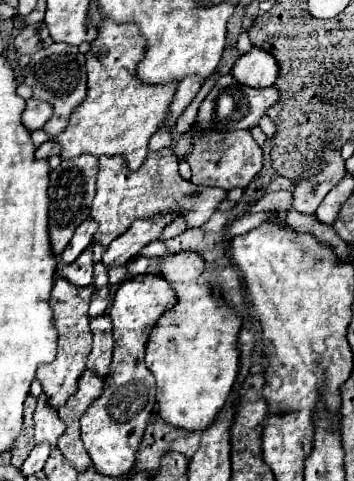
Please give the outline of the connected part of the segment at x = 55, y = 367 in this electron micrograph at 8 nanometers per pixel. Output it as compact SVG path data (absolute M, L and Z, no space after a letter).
M58 277L54 283L54 291L50 295L50 305L56 311L54 323L60 331L58 353L52 363L40 365L36 371L36 377L40 379L44 393L52 407L64 405L66 399L78 391L78 375L86 369L86 359L92 349L92 331L90 331L90 319L88 319L88 305L90 305L92 293L94 293L94 285L78 287L78 285L72 285L70 281L66 281L64 277Z

